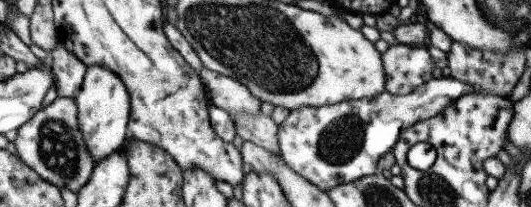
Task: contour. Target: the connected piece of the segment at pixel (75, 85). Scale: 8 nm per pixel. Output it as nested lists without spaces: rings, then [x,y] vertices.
[[[60,42],[49,52],[48,59],[51,60],[50,66],[52,66],[55,76],[57,96],[74,97],[81,88],[86,73],[86,64],[83,64],[73,52]]]

